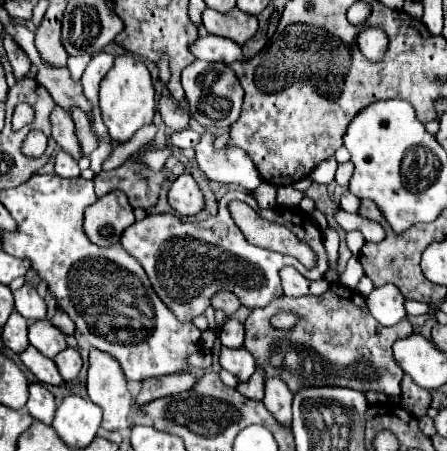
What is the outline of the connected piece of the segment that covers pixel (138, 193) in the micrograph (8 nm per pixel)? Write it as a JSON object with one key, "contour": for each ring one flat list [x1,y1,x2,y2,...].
{"contour":[[131,155,121,167,99,173,95,177,95,193,97,197,103,197,105,193,111,191,123,191,133,209,141,207,149,211,157,205,159,193,167,181,169,181,167,169,153,171,143,161]]}

